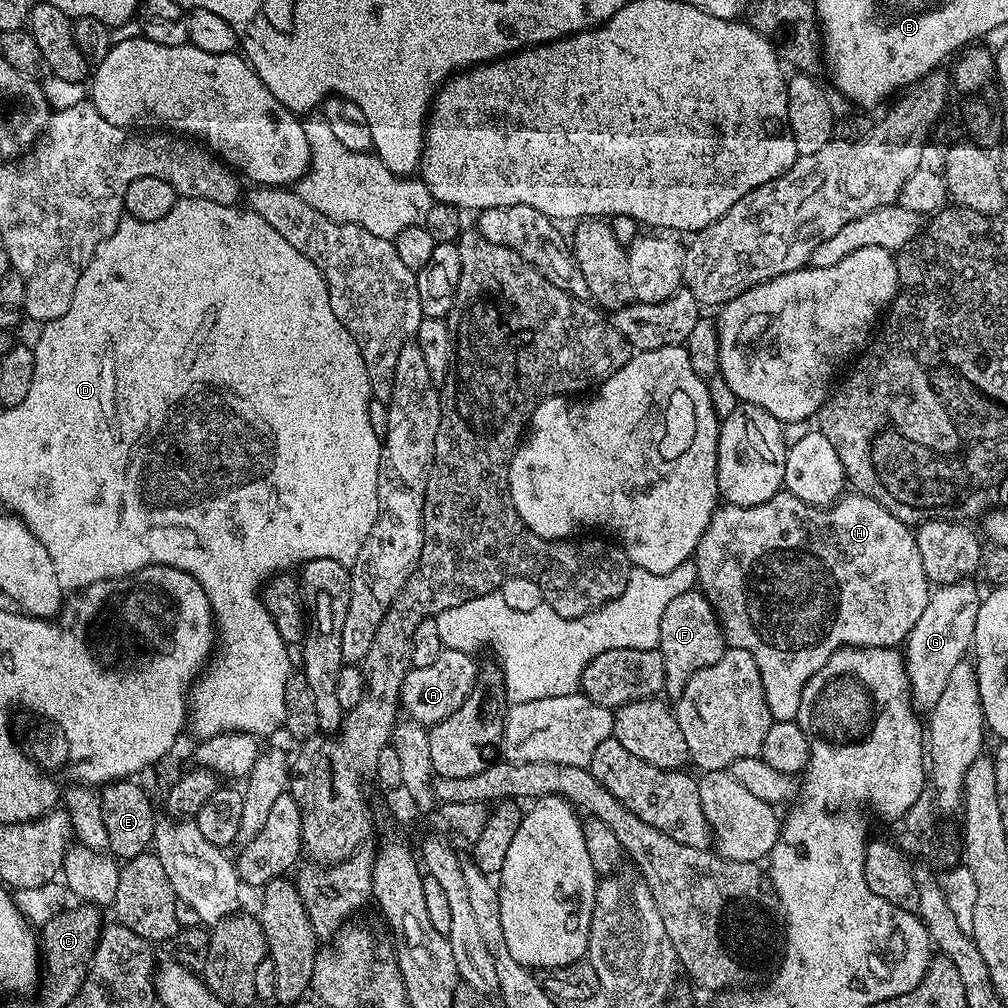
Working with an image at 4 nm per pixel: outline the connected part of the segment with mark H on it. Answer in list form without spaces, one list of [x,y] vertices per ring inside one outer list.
[[[787,490],[778,491],[761,505],[740,506],[721,503],[697,544],[694,559],[699,591],[708,597],[708,601],[716,609],[720,625],[724,628],[725,641],[733,648],[746,650],[754,658],[754,662],[758,662],[758,674],[762,674],[766,704],[770,706],[773,721],[790,722],[796,719],[806,682],[810,682],[810,678],[814,678],[814,674],[818,674],[818,670],[826,666],[830,656],[839,648],[896,648],[903,645],[910,630],[914,630],[914,622],[922,618],[922,610],[926,610],[926,602],[930,595],[930,581],[926,570],[922,570],[922,554],[918,554],[915,531],[898,518],[894,518],[894,514],[890,514],[890,510],[886,510],[886,506],[882,506],[874,498],[859,494],[845,494],[827,508],[816,508],[812,504],[802,502],[802,498],[794,498],[794,494]]]

